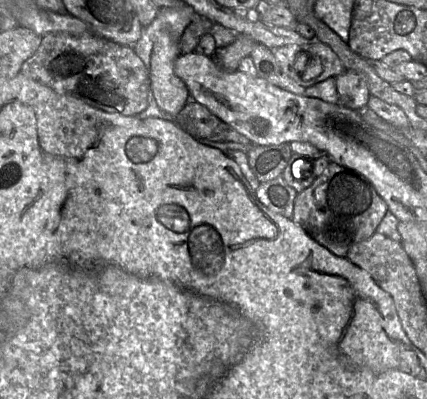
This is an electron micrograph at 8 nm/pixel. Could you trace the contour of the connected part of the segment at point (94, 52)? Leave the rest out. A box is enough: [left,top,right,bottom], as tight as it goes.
[20,32,151,116]

